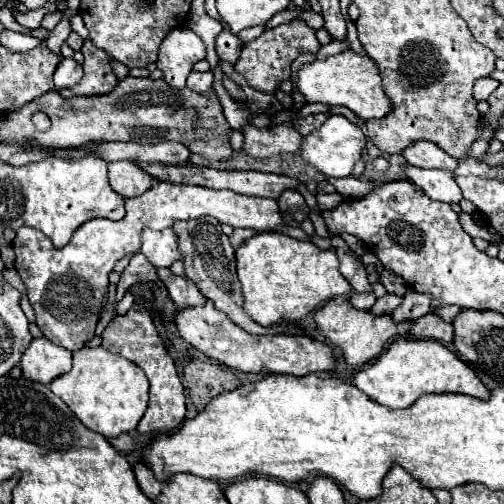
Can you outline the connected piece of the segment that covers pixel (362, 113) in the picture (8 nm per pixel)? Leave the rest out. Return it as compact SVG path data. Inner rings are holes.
M352 49L328 57L326 61L314 61L304 65L298 71L298 89L306 95L308 103L326 103L326 105L344 105L354 111L360 119L382 119L392 111L392 103L382 89L382 79L378 73L378 65L368 57L360 55Z

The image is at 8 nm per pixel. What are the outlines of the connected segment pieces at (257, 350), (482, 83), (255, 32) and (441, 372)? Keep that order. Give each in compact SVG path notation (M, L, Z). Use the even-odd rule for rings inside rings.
M206 301L202 307L182 309L176 315L176 327L184 341L208 355L210 359L220 361L226 367L244 371L244 373L288 373L304 377L308 373L330 371L336 365L334 353L328 345L314 341L306 335L264 335L252 337L238 325L234 325L224 313L220 313L212 301Z
M482 77L482 79L478 79L476 85L474 85L474 97L476 97L478 101L488 99L490 93L492 93L498 85L500 85L500 83L498 83L496 79L492 79L492 77Z
M260 25L244 29L241 32L239 32L237 36L243 42L243 44L246 44L259 37L264 31L265 31L265 25Z
M400 337L392 341L392 345L382 353L382 357L378 357L372 365L360 369L354 375L352 383L372 401L390 409L410 407L418 397L426 393L464 393L482 401L490 397L488 389L478 379L478 375L448 347L434 339Z

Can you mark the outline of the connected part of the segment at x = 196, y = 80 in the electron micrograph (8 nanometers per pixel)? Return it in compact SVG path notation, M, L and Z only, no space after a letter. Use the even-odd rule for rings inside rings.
M192 71L188 75L188 87L196 93L208 93L208 89L212 89L212 71L206 71L206 73L200 73L200 71Z

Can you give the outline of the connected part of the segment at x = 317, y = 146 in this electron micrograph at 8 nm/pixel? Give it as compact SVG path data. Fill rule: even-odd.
M330 115L320 129L304 137L300 157L328 177L350 177L356 161L360 161L362 157L364 147L366 147L366 135L356 123L350 123L342 115Z

